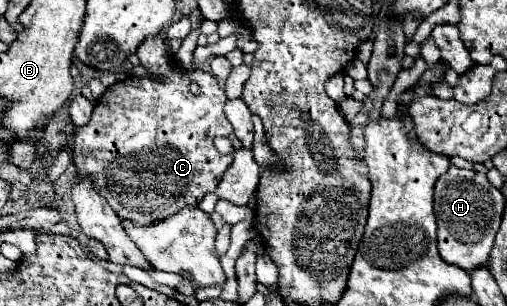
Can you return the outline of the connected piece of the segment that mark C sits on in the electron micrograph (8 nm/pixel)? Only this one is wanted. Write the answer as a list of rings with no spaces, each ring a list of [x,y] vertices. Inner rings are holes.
[[[162,35],[144,39],[136,55],[140,59],[140,65],[144,65],[160,79],[154,81],[150,77],[130,77],[110,85],[96,101],[90,121],[84,127],[76,129],[74,165],[78,171],[94,177],[96,189],[106,197],[116,215],[126,217],[138,225],[150,225],[174,215],[186,205],[198,205],[206,193],[216,189],[226,167],[232,163],[232,153],[220,153],[214,147],[214,137],[228,137],[234,149],[240,149],[242,143],[236,139],[232,123],[228,123],[224,115],[226,93],[214,75],[206,71],[202,71],[202,75],[192,75],[190,71],[182,73],[176,69],[174,65],[178,63],[168,53]],[[192,83],[200,87],[198,95],[190,91]]]

